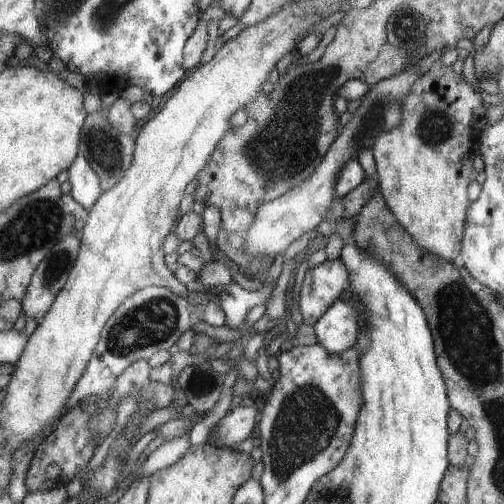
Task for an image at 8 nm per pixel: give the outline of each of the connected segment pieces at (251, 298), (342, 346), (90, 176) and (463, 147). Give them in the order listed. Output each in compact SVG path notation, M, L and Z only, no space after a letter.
M277 260L271 268L265 284L255 292L243 290L243 288L235 283L227 284L227 286L223 288L219 293L218 300L223 305L224 326L232 329L239 328L251 308L257 305L263 305L267 301L274 289L280 266L281 263Z
M352 297L351 302L338 298L318 322L315 322L313 331L317 344L325 347L330 354L339 354L355 345L358 333L356 323L360 318L355 304L355 297Z
M80 155L67 168L67 180L71 186L70 196L83 208L90 208L102 194L98 175Z
M436 63L419 76L407 98L403 98L403 120L399 126L387 130L370 148L375 160L379 194L391 214L419 247L445 262L456 262L462 250L463 224L469 204L465 188L469 186L473 154L477 154L477 138L480 128L484 126L488 105L483 93L474 92L460 74Z

